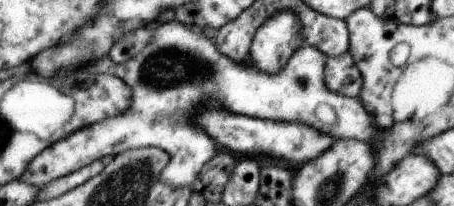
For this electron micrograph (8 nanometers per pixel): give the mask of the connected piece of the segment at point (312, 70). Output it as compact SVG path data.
M176 18L166 23L160 23L154 30L149 44L135 55L130 61L123 64L116 63L115 73L121 76L133 88L133 108L125 116L113 117L105 122L95 123L85 127L72 135L63 135L59 140L42 152L29 166L27 172L19 181L38 187L45 187L53 181L69 176L90 164L101 159L112 159L124 152L146 146L156 146L165 149L171 156L167 168L160 174L160 180L173 186L192 186L205 164L217 152L217 144L213 138L203 130L195 128L193 124L197 118L191 118L202 102L209 107L223 107L238 115L245 115L256 119L269 119L288 123L303 123L317 132L328 134L332 138L357 139L358 141L371 140L377 132L373 118L365 112L361 100L355 97L344 97L325 88L323 78L326 78L327 57L320 49L304 45L294 54L289 62L278 73L269 74L251 66L249 62L234 61L220 52L215 41L203 36L199 28L183 24Z

